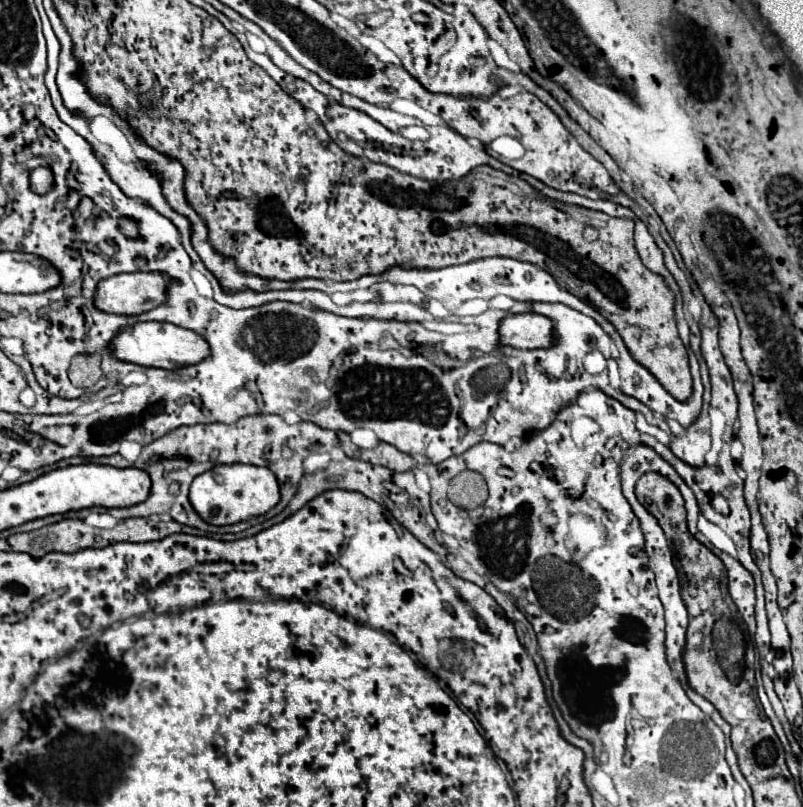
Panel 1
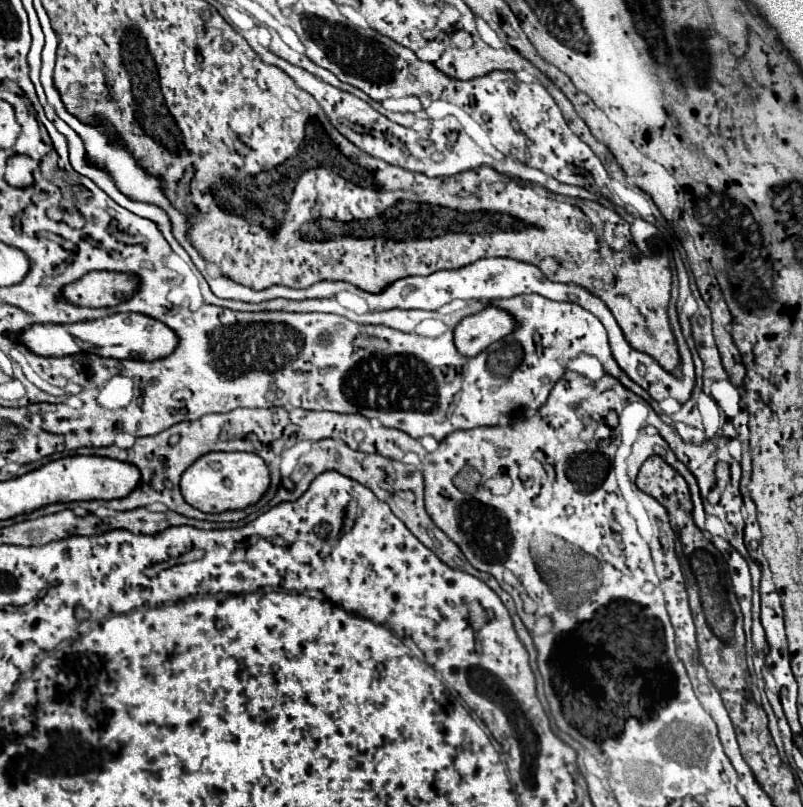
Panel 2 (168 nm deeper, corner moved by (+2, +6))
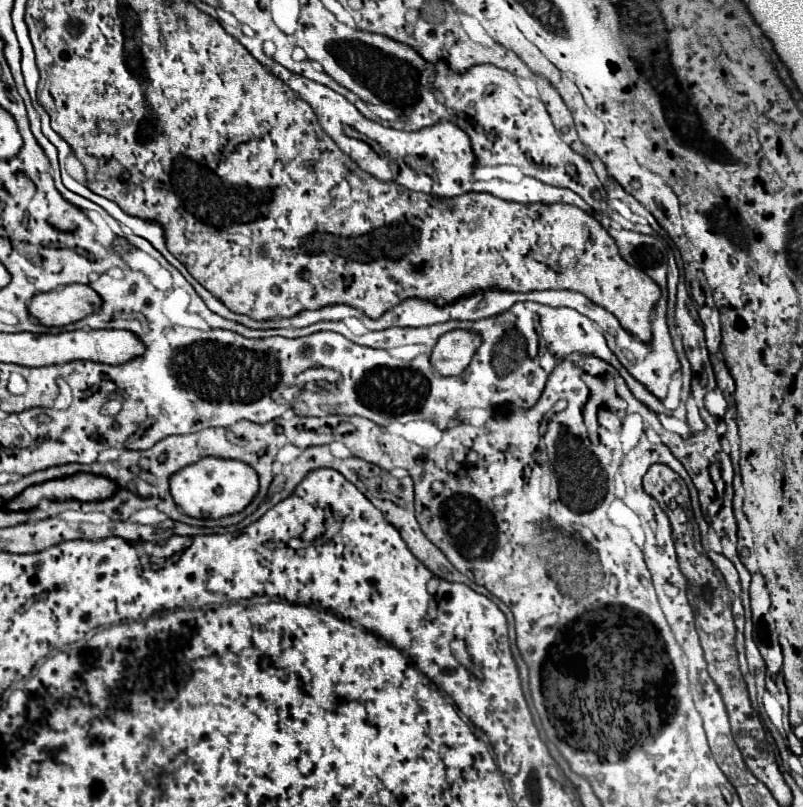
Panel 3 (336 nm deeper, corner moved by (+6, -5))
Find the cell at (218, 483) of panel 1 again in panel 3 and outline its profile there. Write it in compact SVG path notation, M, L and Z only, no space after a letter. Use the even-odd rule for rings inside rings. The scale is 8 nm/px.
M201 458L195 464L189 464L175 472L169 478L171 484L171 496L175 504L193 518L223 518L229 514L241 512L257 494L259 490L259 478L257 472L245 462L239 460L223 460L223 458Z

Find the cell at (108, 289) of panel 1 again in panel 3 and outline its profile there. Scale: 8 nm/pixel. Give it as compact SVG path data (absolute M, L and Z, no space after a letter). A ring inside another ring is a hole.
M69 284L37 294L29 302L29 314L43 326L67 326L101 308L101 298L87 284Z

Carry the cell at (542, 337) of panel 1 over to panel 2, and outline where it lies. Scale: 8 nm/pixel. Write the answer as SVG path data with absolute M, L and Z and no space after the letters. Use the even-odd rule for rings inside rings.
M487 305L487 309L465 317L455 327L455 347L461 355L475 357L491 343L513 333L513 329L517 329L517 319L509 311Z

